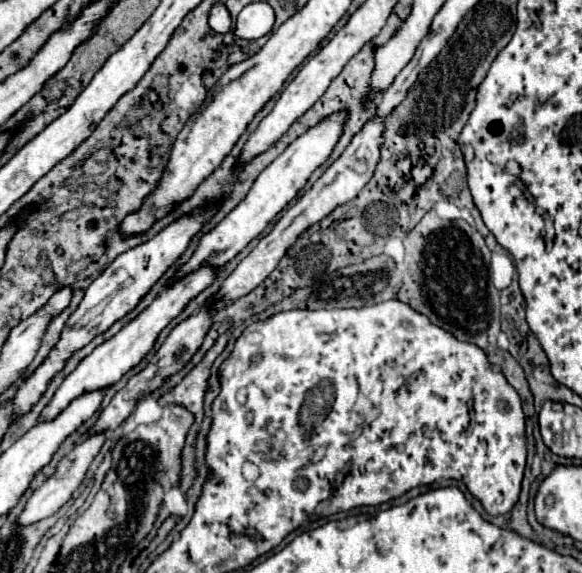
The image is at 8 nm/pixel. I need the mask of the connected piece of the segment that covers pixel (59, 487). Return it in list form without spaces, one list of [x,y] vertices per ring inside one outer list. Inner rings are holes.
[[[99,432],[99,434],[91,434],[89,438],[85,438],[83,442],[79,442],[79,444],[73,448],[73,452],[69,452],[69,454],[59,462],[55,476],[49,478],[49,480],[47,480],[37,492],[33,492],[33,496],[27,500],[27,506],[25,506],[23,514],[19,516],[19,524],[33,524],[33,522],[39,522],[39,520],[43,520],[43,518],[47,518],[47,516],[53,516],[53,514],[73,496],[73,492],[79,488],[79,484],[83,482],[83,478],[85,478],[85,474],[87,474],[87,470],[89,470],[89,466],[91,466],[91,462],[93,462],[93,458],[99,454],[99,450],[101,450],[101,446],[105,444],[105,440],[107,440],[105,432]]]

